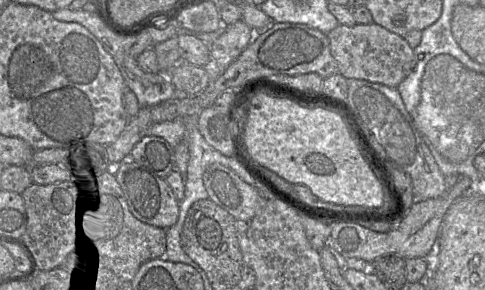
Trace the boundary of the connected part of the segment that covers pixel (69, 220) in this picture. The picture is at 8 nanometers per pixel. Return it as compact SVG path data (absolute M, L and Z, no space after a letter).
M75 178L48 185L32 184L22 193L27 225L22 240L32 253L38 270L50 271L61 267L67 257L79 247L84 232L81 197Z

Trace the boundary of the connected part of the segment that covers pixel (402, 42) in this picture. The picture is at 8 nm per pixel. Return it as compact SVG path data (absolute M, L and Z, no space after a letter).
M356 23L354 26L339 24L326 35L339 73L346 79L366 80L396 88L412 68L414 49L409 46L404 37L378 24Z

